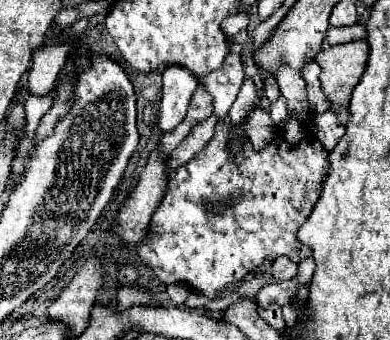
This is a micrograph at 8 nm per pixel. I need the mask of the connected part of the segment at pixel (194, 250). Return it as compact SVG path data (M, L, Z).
M229 118L217 122L211 142L199 154L195 154L193 160L179 166L171 174L167 194L151 218L149 234L155 234L155 238L147 238L143 246L137 248L139 262L149 266L161 282L187 282L209 298L215 298L219 288L245 278L265 258L285 254L293 262L301 262L309 256L309 248L303 242L297 242L297 230L309 218L315 202L319 200L327 170L327 152L323 144L311 136L309 128L305 128L305 138L297 148L289 148L285 138L277 134L277 138L271 140L263 152L255 152L247 142L245 150L237 158L227 154L229 130Z

